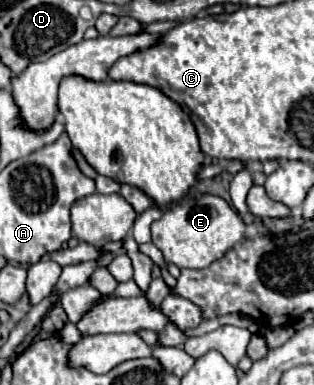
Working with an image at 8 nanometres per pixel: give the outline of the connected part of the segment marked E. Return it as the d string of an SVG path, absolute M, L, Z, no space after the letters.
M202 195L200 199L188 199L164 211L152 225L152 241L164 253L168 263L190 269L208 267L212 261L222 259L236 243L246 237L246 223L242 217L218 195Z

